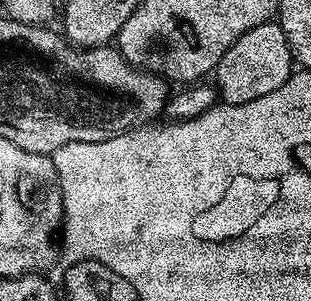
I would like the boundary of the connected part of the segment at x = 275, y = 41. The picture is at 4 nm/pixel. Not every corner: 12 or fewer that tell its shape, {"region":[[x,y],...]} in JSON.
{"region":[[279,22],[242,33],[222,53],[225,103],[286,85],[294,60]]}

